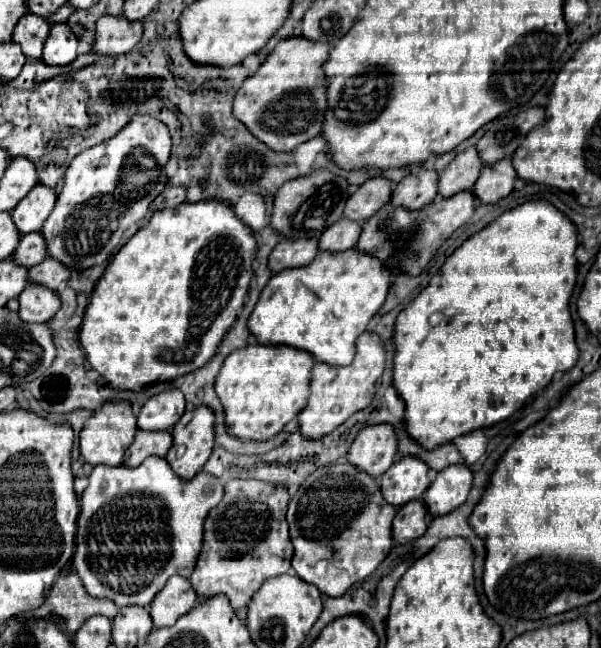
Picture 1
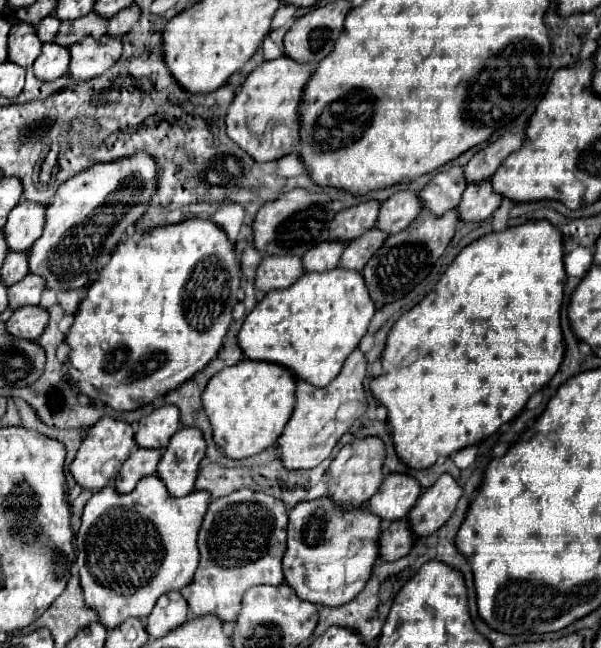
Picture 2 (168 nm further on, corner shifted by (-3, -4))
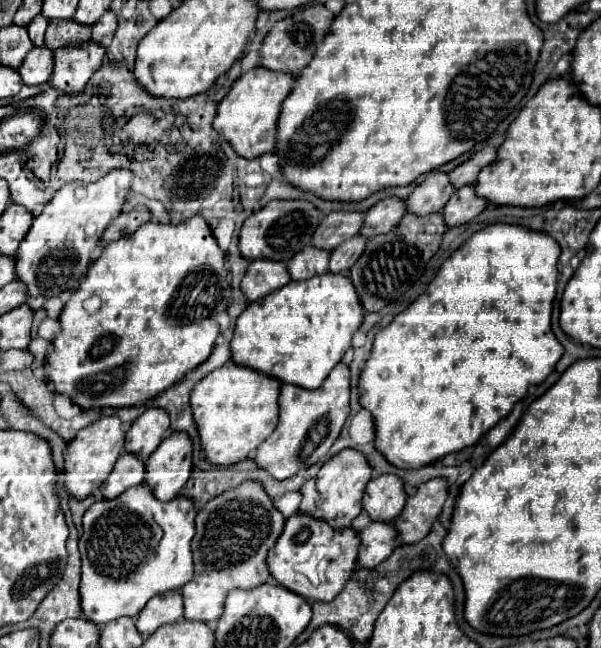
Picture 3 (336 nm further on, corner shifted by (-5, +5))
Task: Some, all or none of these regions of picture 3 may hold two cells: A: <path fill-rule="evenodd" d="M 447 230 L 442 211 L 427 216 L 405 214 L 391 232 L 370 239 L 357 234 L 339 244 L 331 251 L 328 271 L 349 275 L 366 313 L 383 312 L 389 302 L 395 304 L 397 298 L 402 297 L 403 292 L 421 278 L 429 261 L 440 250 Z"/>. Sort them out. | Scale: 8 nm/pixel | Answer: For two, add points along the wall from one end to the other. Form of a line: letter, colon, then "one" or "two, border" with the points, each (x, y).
A: two, border (368, 239), (362, 254), (348, 270), (348, 273)

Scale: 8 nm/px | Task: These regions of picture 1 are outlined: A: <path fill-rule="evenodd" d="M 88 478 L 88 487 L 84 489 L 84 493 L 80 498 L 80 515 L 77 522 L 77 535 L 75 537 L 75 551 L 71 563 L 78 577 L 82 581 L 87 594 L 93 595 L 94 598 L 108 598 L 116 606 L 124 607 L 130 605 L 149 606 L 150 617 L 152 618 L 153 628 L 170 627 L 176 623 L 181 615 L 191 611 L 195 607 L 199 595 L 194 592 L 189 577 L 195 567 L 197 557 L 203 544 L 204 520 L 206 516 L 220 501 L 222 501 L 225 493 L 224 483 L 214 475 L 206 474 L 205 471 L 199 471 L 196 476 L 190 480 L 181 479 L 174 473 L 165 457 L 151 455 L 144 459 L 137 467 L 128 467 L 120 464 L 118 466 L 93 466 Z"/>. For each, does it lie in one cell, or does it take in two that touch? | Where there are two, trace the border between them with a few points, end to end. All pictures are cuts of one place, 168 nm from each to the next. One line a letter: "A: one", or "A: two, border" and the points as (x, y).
A: two, border (188, 578), (180, 574), (172, 575), (153, 597), (149, 606)

